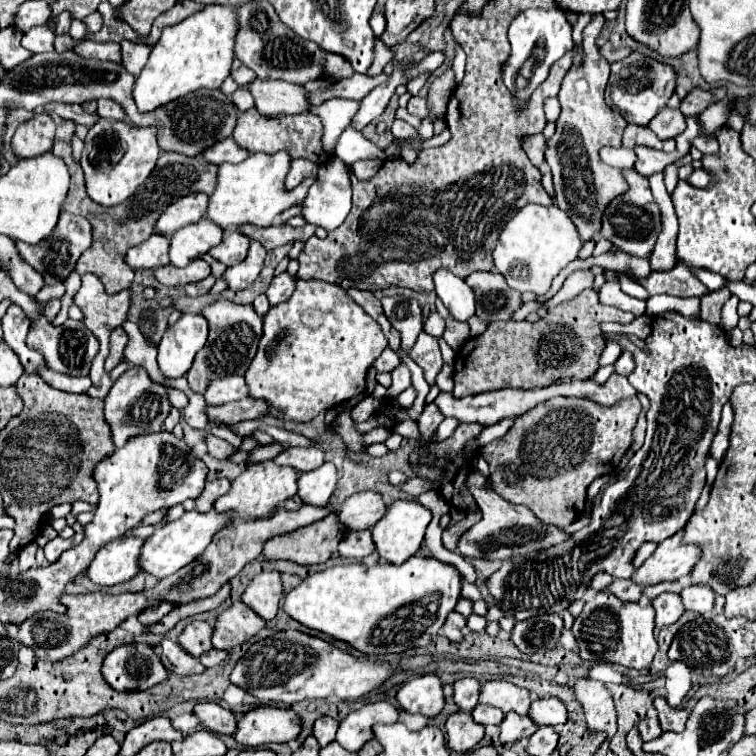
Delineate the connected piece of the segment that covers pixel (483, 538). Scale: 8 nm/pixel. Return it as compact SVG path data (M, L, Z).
M478 472L468 476L468 488L482 510L482 520L478 524L474 524L458 542L458 550L464 556L486 558L486 560L504 560L504 558L516 556L516 554L526 556L526 554L532 554L538 550L546 550L550 546L562 544L572 538L572 534L564 532L562 528L556 528L552 524L546 526L544 522L538 522L538 518L534 518L532 510L528 510L526 506L516 506L516 504L502 500L494 490L486 488L486 478Z

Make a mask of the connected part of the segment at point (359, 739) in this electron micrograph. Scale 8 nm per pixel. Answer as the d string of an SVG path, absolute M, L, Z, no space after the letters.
M372 702L350 712L338 728L336 740L342 748L358 752L366 740L372 738L372 726L376 722L394 724L398 722L398 708L388 702Z

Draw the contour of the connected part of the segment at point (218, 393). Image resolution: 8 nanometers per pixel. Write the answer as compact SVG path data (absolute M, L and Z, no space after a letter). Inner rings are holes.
M228 376L212 382L204 392L204 398L212 406L222 406L228 402L236 402L248 396L248 386L244 376Z

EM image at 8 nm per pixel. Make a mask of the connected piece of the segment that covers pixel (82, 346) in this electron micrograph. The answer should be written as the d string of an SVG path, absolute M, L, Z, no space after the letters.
M38 304L38 318L34 322L30 322L30 332L28 332L28 346L34 350L40 350L46 358L46 364L50 370L54 372L62 372L62 374L70 374L70 376L86 376L90 372L90 364L94 360L94 356L98 354L98 338L94 338L94 334L90 334L90 330L86 330L86 324L82 322L82 328L78 326L76 332L76 342L62 342L66 340L64 328L62 326L54 326L46 314L44 314L44 304Z

